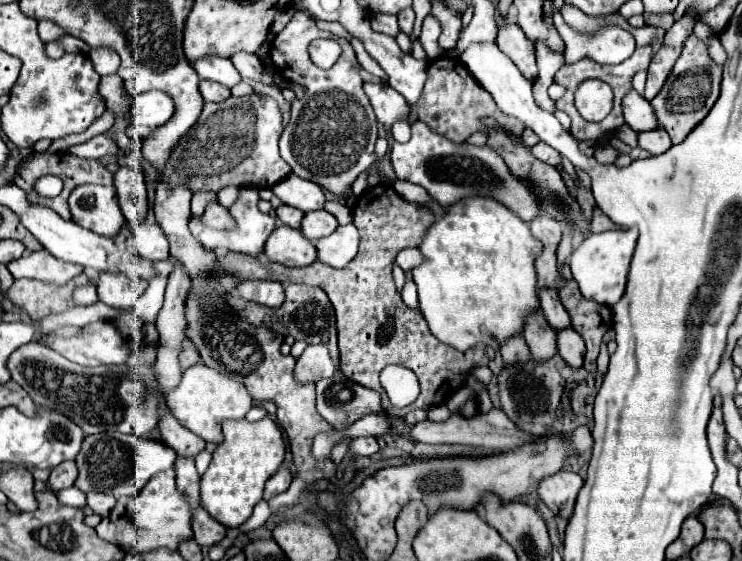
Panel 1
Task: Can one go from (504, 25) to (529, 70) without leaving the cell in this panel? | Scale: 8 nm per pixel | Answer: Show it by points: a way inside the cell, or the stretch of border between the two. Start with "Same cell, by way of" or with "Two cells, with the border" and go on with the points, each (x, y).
Same cell, by way of (511, 49)

